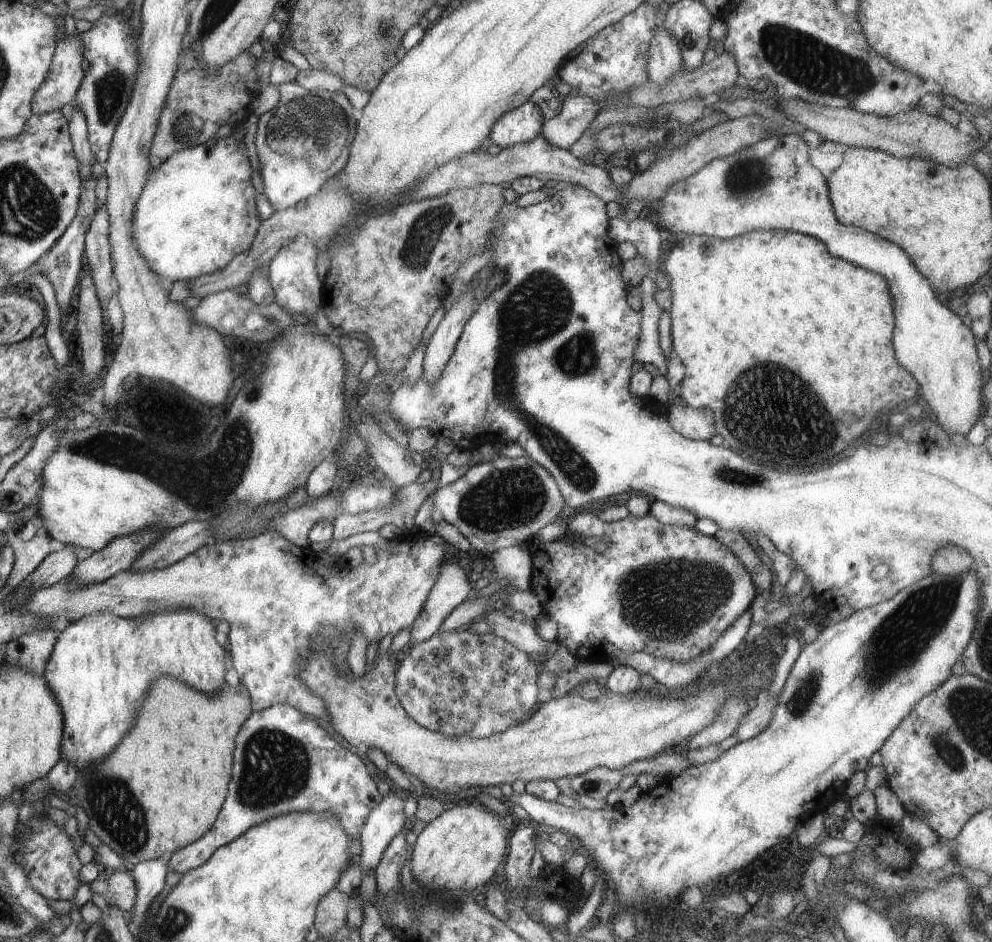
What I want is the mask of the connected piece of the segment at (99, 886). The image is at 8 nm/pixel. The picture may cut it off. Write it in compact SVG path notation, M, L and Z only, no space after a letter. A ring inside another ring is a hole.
M126 869L111 873L103 871L89 885L91 892L103 897L108 905L111 904L127 913L132 910L137 888L136 882Z

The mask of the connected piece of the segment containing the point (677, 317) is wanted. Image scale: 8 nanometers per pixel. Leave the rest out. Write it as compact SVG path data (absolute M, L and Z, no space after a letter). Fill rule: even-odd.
M769 230L769 231L750 231L743 235L738 235L733 239L719 239L708 235L681 235L676 240L670 242L667 246L667 253L664 256L666 272L670 275L670 290L672 292L672 307L670 308L671 314L671 337L672 337L672 348L674 354L678 354L680 360L682 360L685 368L685 375L682 384L680 384L680 398L679 401L684 402L686 405L690 405L694 408L710 409L713 412L715 418L715 429L716 434L720 434L723 438L723 446L727 446L728 449L740 452L746 460L750 462L756 462L756 460L762 460L760 464L778 464L778 466L792 466L792 464L798 464L800 462L800 468L807 468L808 466L818 466L834 456L838 456L840 452L848 448L852 442L860 442L866 438L867 434L874 430L874 424L878 422L880 414L884 411L896 408L896 405L911 401L919 391L919 384L915 381L915 378L905 369L900 366L896 360L894 360L894 348L892 348L892 336L895 327L895 314L893 309L893 300L887 280L877 272L868 270L863 266L852 264L847 260L835 257L827 249L827 246L817 238L795 233L792 231L785 230ZM766 422L768 422L768 454L766 454Z

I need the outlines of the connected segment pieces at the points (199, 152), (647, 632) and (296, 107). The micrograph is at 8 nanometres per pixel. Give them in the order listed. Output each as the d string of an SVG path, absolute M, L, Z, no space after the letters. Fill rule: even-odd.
M233 135L214 138L169 156L156 170L150 171L133 217L133 239L137 249L163 280L190 281L222 270L241 252L248 251L259 232L261 220L256 209L258 191L252 185L252 165L244 141Z
M580 513L570 519L570 531L575 533L575 543L569 543L568 537L561 537L558 541L542 543L538 536L528 539L522 546L530 553L532 561L531 590L540 599L544 614L555 621L558 626L556 641L564 645L578 661L608 660L610 654L623 651L629 653L646 653L661 659L668 659L678 664L687 663L699 654L712 648L712 645L722 636L722 633L736 622L737 618L751 608L754 598L759 593L744 565L732 554L729 548L720 544L713 536L709 537L695 529L682 528L674 525L663 525L656 518L648 514L642 518L628 515L622 520L607 523L601 521L592 513ZM586 537L604 537L607 540L607 549L603 553L596 552L586 546L582 540Z
M294 81L277 86L281 94L278 104L260 115L257 125L255 144L260 162L260 176L264 182L263 194L267 196L274 210L294 207L299 200L314 197L329 178L345 167L348 158L352 158L350 145L355 137L360 109L353 110L344 93L327 90L306 90Z

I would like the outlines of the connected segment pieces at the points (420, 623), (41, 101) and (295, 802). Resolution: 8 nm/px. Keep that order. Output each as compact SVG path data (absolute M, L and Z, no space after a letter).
M448 557L442 563L438 578L428 598L424 601L420 614L411 626L411 640L397 654L398 662L415 644L428 640L428 637L438 633L450 613L467 597L471 596L472 586L466 575L465 568L452 557Z
M66 34L57 45L56 56L48 79L34 96L32 110L36 114L60 111L75 100L86 72L82 69L83 43Z
M274 703L270 708L253 712L236 735L235 750L230 790L227 792L226 802L219 812L218 820L202 839L167 857L168 868L178 872L180 876L202 866L220 847L238 839L249 828L291 812L330 811L340 819L350 838L358 839L368 813L383 799L370 775L370 766L366 766L359 756L338 744L315 718L287 704Z

